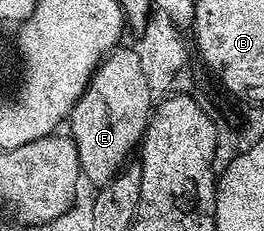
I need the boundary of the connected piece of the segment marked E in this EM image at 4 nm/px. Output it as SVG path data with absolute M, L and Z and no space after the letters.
M115 48L103 58L97 74L90 77L86 91L74 105L69 116L69 137L74 139L76 152L82 169L81 177L101 188L117 176L122 167L131 161L130 153L146 134L146 125L150 123L152 113L152 91L144 68L140 68L140 56L137 49L122 50Z

